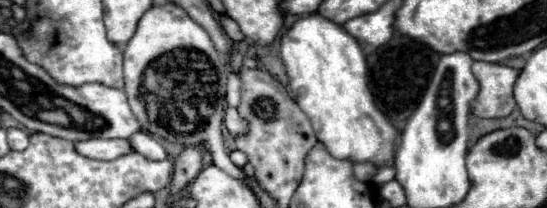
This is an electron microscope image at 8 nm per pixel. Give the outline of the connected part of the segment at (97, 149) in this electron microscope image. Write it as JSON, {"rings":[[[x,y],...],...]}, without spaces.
{"rings":[[[84,140],[84,142],[76,142],[76,152],[86,156],[86,158],[94,158],[94,160],[114,160],[118,156],[124,156],[128,152],[132,152],[132,146],[128,140]]]}

